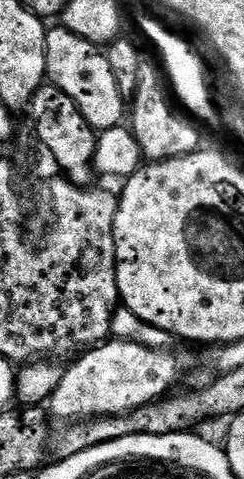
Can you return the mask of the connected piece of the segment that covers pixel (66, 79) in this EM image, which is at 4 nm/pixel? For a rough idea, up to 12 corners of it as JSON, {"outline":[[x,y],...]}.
{"outline":[[70,28],[45,34],[45,71],[98,133],[127,116],[111,62]]}

